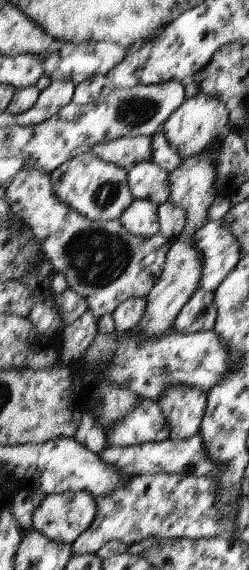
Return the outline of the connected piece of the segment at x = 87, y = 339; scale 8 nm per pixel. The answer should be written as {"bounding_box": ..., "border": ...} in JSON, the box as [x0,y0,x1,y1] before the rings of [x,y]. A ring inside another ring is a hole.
{"bounding_box":[61,311,97,365],"border":[[[86,311],[75,322],[68,324],[62,333],[61,360],[65,365],[70,365],[85,358],[85,352],[94,341],[97,334],[97,319]]]}

